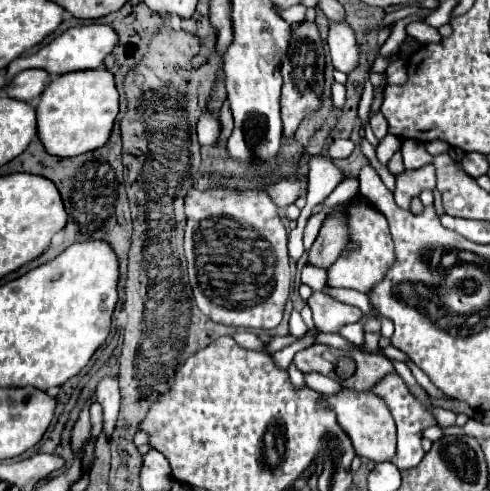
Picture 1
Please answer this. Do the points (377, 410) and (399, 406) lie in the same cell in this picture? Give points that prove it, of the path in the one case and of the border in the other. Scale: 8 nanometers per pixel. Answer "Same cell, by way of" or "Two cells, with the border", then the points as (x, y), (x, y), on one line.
Two cells, with the border (370, 391), (386, 403), (388, 410), (390, 410), (394, 417), (397, 428), (397, 456), (395, 457), (395, 463)

